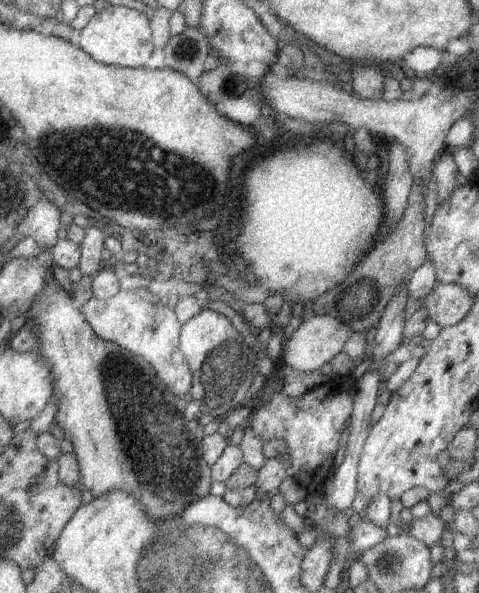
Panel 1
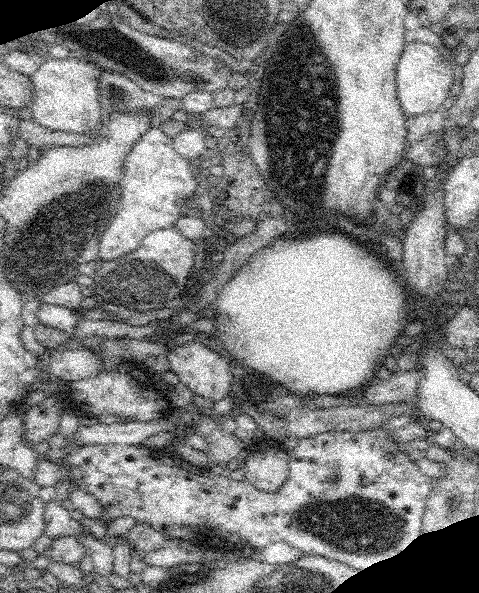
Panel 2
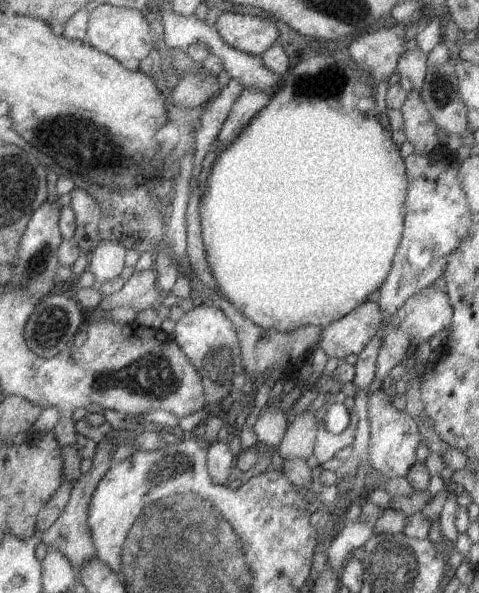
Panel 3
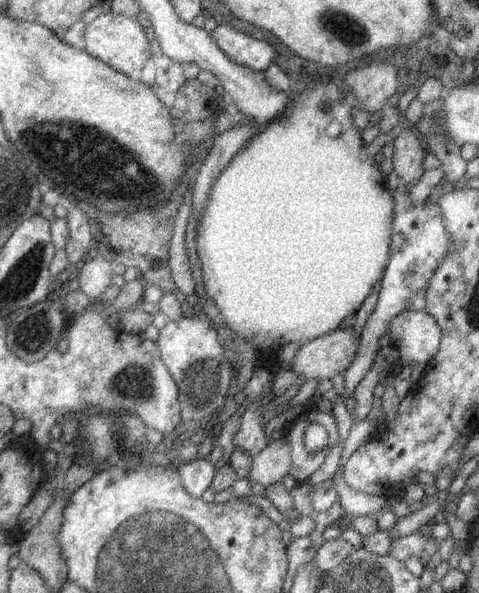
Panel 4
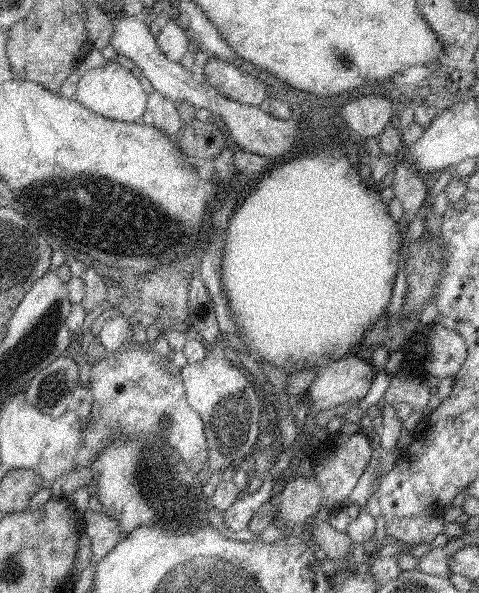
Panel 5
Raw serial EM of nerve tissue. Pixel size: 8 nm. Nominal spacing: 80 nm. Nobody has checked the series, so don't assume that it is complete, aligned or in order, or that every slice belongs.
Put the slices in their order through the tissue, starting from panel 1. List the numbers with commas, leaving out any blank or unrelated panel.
1, 2, 5, 4, 3

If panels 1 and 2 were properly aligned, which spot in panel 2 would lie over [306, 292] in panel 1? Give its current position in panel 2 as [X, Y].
[240, 337]

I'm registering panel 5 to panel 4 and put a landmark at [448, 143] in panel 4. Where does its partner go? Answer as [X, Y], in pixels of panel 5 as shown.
[451, 157]

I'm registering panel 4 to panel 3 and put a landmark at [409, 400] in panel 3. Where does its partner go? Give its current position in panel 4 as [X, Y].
[390, 423]

